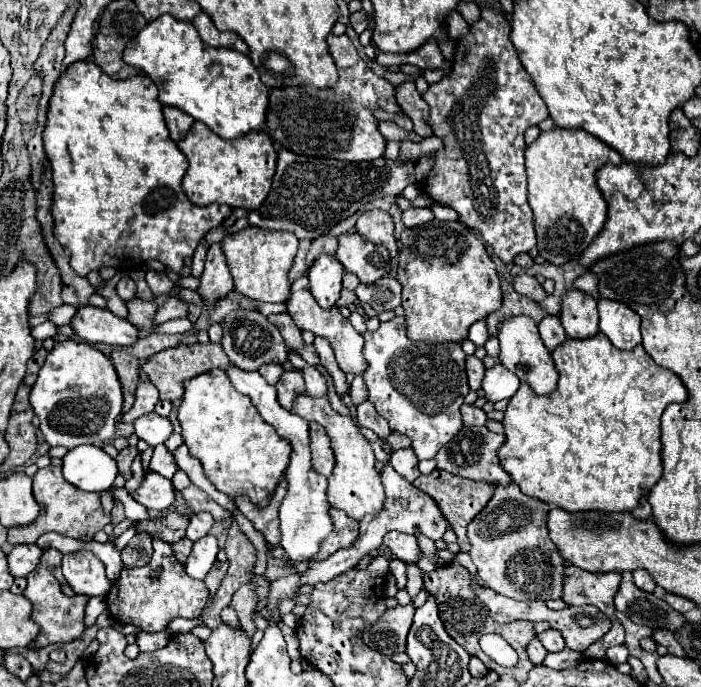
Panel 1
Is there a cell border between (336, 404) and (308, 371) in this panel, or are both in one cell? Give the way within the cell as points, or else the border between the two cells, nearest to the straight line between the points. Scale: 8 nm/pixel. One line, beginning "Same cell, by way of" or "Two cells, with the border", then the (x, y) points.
Two cells, with the border (316, 366), (316, 368), (326, 378), (326, 383), (328, 387), (327, 397)

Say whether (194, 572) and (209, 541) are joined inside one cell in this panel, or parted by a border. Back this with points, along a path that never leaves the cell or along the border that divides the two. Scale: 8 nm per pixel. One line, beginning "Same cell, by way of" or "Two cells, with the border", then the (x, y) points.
Same cell, by way of (205, 557)

